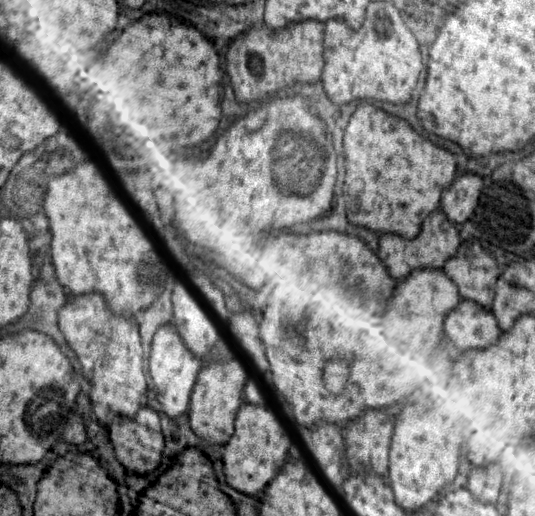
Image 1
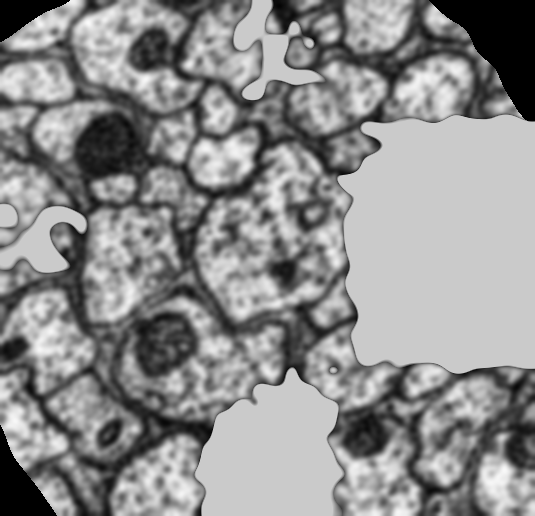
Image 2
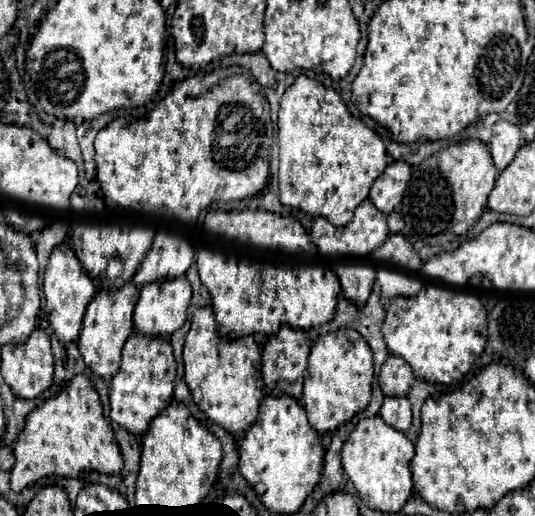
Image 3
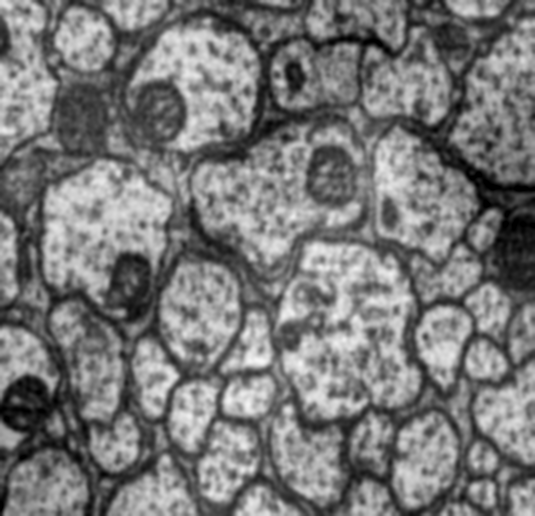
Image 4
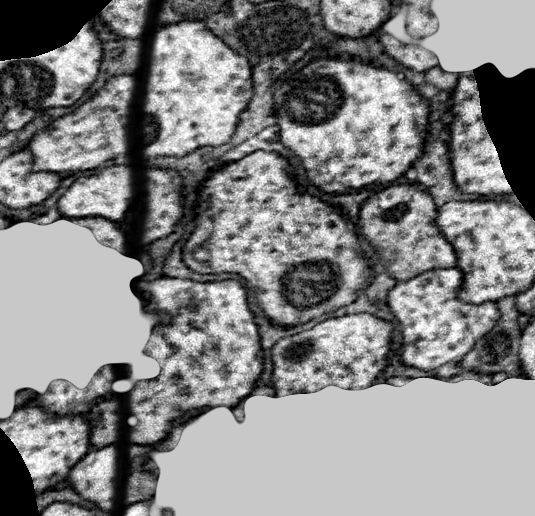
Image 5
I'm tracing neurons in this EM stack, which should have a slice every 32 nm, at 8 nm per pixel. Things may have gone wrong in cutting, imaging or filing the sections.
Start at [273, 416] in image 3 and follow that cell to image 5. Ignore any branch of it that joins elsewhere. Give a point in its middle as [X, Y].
[30, 452]

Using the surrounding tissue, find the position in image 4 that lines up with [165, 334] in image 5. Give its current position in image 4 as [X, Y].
[329, 327]

